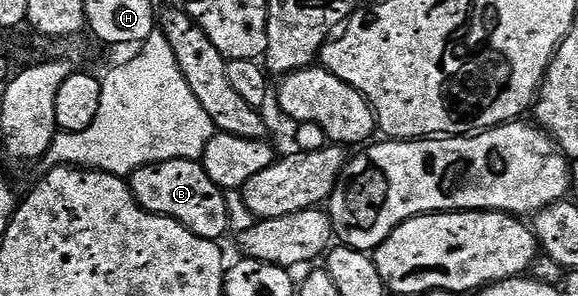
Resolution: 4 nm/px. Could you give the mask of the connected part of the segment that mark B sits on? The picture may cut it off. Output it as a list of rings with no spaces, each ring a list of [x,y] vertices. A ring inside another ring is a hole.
[[[164,160],[158,164],[148,164],[136,168],[133,175],[128,177],[127,183],[139,206],[143,206],[148,212],[175,218],[175,222],[187,226],[187,230],[199,234],[199,238],[221,242],[229,232],[229,204],[225,201],[226,189],[215,186],[205,167],[196,160]]]

